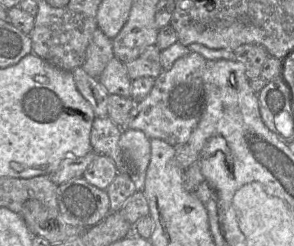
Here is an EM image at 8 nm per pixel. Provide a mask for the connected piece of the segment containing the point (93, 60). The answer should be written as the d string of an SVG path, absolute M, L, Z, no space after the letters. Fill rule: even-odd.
M97 28L86 50L86 58L81 68L91 77L99 79L109 61L115 57L112 39Z

